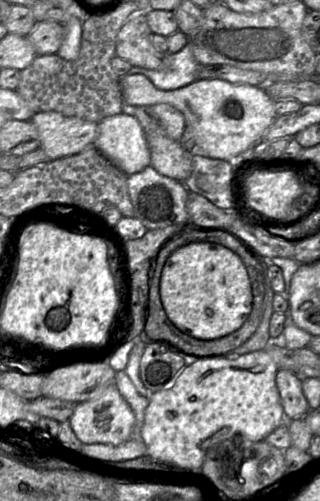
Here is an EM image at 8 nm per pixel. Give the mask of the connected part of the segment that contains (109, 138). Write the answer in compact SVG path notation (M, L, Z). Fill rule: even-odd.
M120 113L100 121L93 145L127 176L150 166L145 132L134 116Z

